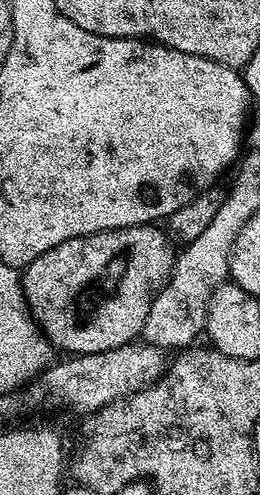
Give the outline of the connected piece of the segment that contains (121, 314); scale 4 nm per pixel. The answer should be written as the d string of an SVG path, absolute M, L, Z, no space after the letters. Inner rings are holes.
M143 223L140 227L123 227L117 231L102 229L96 235L62 241L62 245L46 249L42 257L23 268L24 295L43 334L52 340L53 348L60 350L61 347L64 353L72 355L118 349L132 343L135 335L137 338L143 332L150 305L154 305L154 297L168 283L177 254L177 248L170 242L163 226Z

